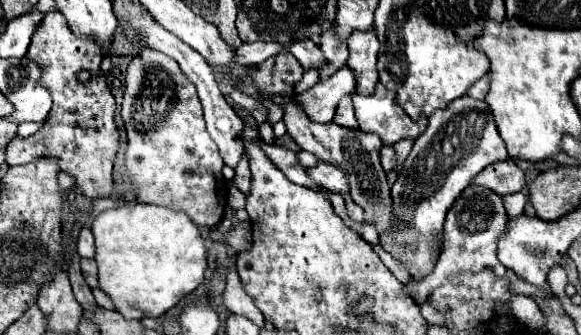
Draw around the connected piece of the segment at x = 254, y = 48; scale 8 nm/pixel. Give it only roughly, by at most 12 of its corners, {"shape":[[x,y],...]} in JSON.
{"shape":[[276,42],[242,44],[236,60],[254,66],[286,52],[288,46]]}

